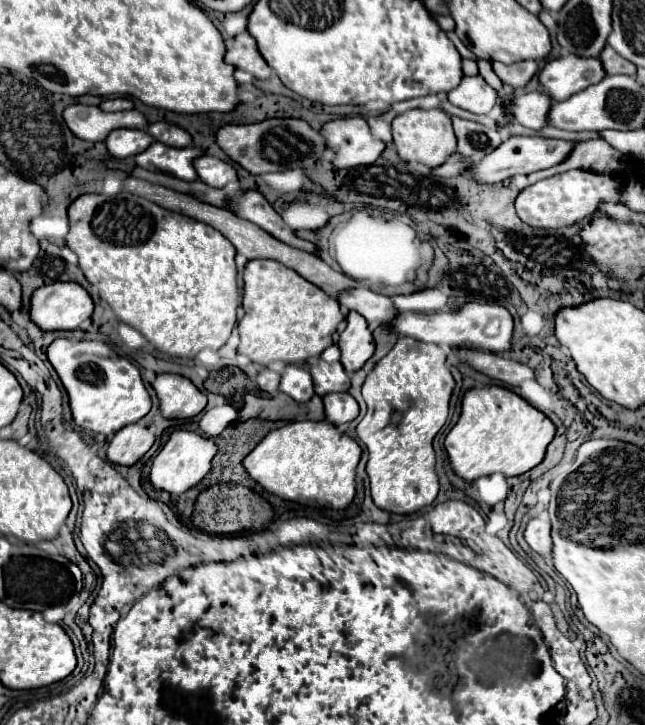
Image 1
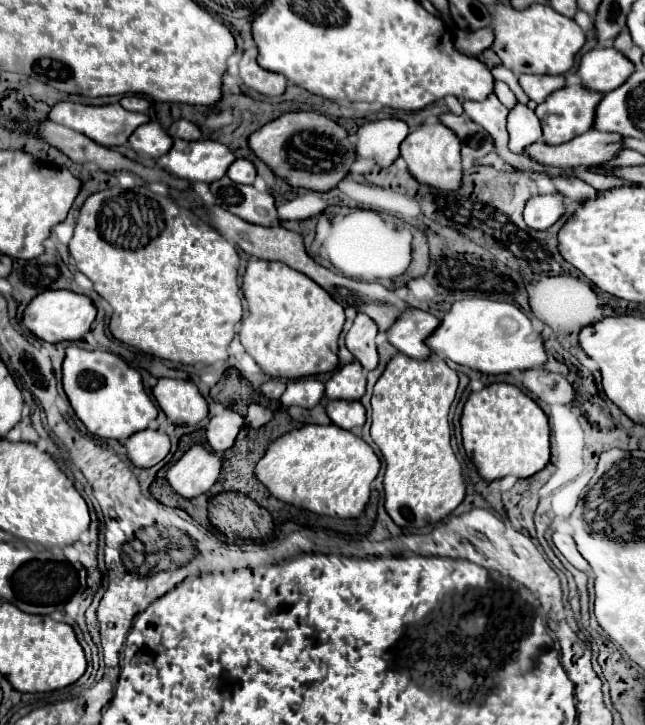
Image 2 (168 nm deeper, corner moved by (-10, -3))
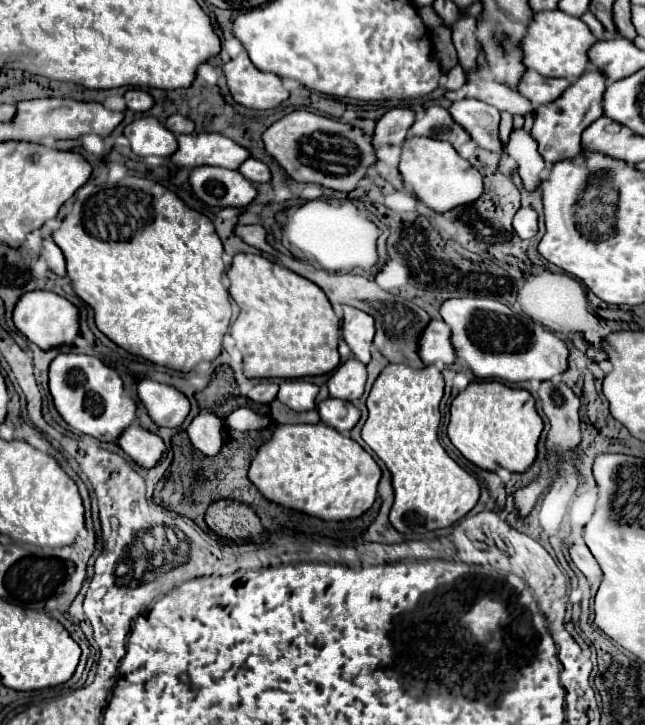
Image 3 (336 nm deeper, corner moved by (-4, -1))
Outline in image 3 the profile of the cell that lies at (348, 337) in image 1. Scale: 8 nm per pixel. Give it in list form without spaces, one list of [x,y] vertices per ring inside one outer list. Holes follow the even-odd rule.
[[[344,306],[342,338],[352,348],[354,356],[362,362],[370,362],[370,344],[374,338],[374,318],[352,306]]]

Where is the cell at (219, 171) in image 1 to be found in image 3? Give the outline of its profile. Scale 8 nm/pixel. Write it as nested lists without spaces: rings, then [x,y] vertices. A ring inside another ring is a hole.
[[[248,158],[248,160],[238,168],[238,172],[240,172],[244,178],[248,178],[250,182],[254,182],[254,184],[270,182],[270,178],[272,178],[270,168],[268,168],[264,162],[256,160],[256,158]]]

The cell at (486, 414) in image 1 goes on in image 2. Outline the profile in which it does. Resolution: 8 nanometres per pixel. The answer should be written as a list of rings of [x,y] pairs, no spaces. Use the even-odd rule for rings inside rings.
[[[490,384],[480,392],[472,392],[464,404],[460,424],[466,456],[488,482],[510,474],[516,478],[528,478],[540,472],[550,460],[548,418],[518,386]]]

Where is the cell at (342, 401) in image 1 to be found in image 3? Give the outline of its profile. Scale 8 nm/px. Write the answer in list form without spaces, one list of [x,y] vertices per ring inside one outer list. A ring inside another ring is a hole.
[[[328,398],[318,404],[318,414],[324,424],[338,432],[350,432],[358,420],[360,420],[360,410],[352,402]]]

